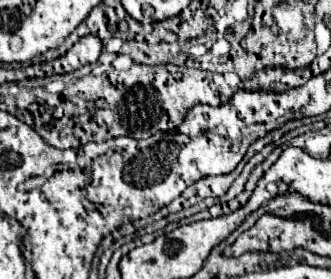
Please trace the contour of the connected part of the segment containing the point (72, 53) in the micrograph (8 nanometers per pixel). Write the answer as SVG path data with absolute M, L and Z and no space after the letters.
M84 36L80 38L72 50L68 50L68 56L70 56L70 72L86 66L86 64L92 64L98 60L102 52L102 42L100 38L96 36Z

